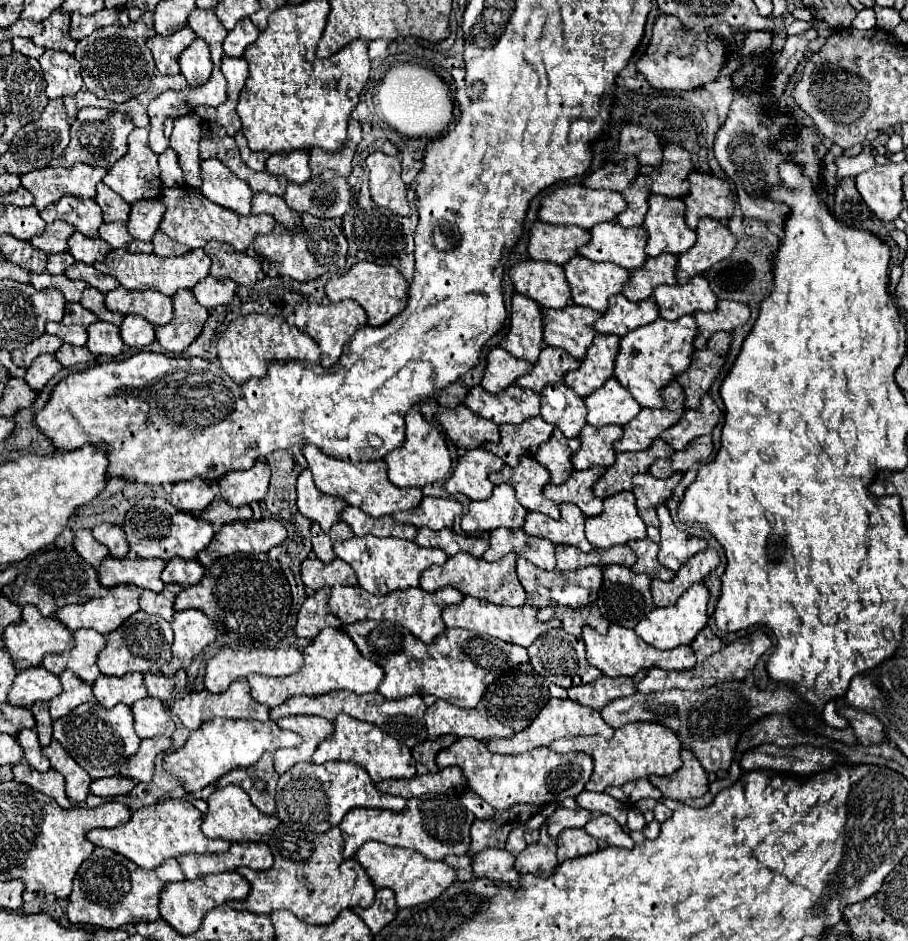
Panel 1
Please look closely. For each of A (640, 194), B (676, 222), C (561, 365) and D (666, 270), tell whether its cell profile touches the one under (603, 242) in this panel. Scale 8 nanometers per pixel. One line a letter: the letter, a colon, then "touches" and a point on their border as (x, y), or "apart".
A: touches (624, 226)
B: touches (645, 241)
C: apart
D: touches (639, 265)

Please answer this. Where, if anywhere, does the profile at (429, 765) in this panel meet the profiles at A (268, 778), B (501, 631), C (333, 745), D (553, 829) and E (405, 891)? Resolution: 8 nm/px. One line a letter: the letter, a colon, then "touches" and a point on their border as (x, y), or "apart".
A: apart
B: apart
C: touches (413, 760)
D: apart
E: apart

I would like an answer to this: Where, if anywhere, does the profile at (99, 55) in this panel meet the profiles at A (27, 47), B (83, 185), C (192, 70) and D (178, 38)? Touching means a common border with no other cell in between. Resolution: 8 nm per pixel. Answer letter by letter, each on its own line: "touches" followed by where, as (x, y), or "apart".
A: apart
B: apart
C: apart
D: touches (150, 52)

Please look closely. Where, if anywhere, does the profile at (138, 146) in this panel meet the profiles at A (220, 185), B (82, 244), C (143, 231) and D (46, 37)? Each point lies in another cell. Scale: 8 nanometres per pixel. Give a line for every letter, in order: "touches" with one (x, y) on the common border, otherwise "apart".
A: apart
B: apart
C: touches (144, 199)
D: apart

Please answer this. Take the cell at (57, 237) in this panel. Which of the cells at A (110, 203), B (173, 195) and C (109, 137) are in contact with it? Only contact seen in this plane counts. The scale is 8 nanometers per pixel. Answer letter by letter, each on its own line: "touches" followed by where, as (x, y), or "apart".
A: apart
B: apart
C: apart

